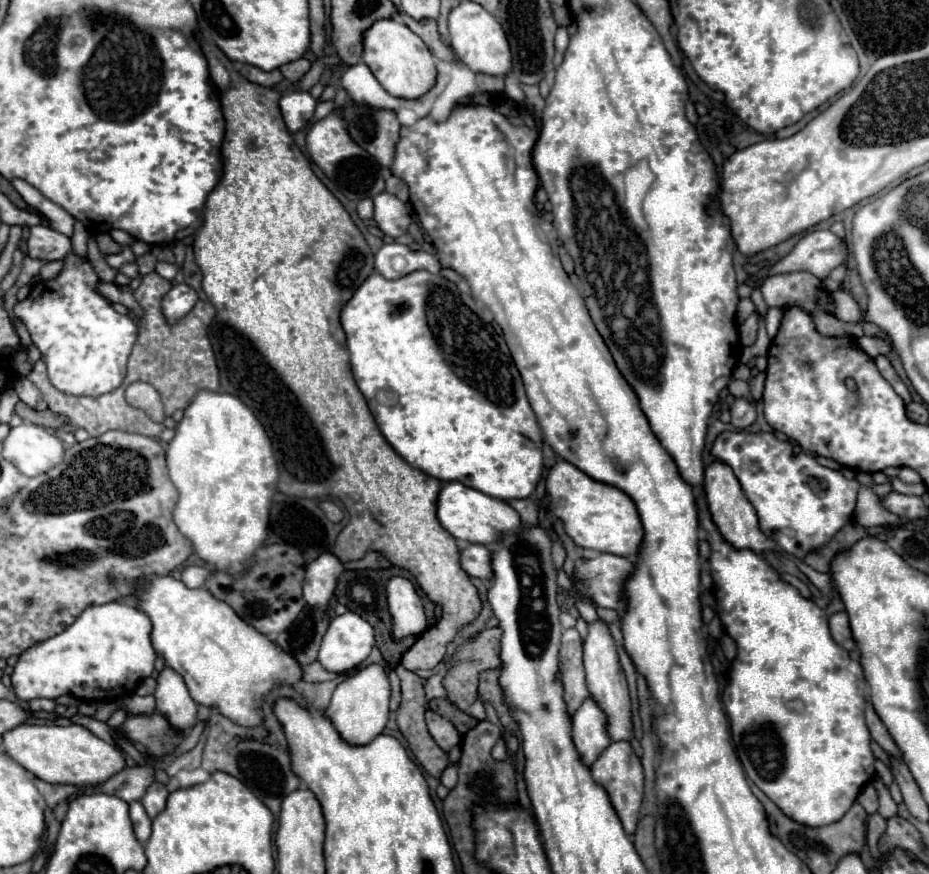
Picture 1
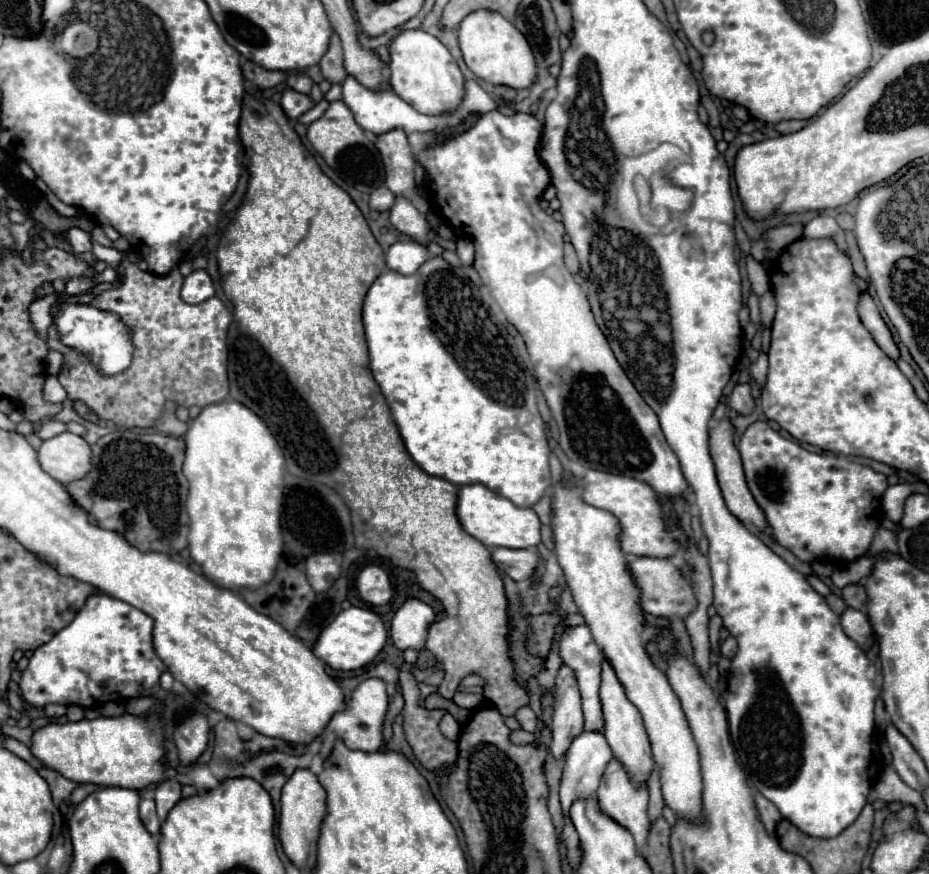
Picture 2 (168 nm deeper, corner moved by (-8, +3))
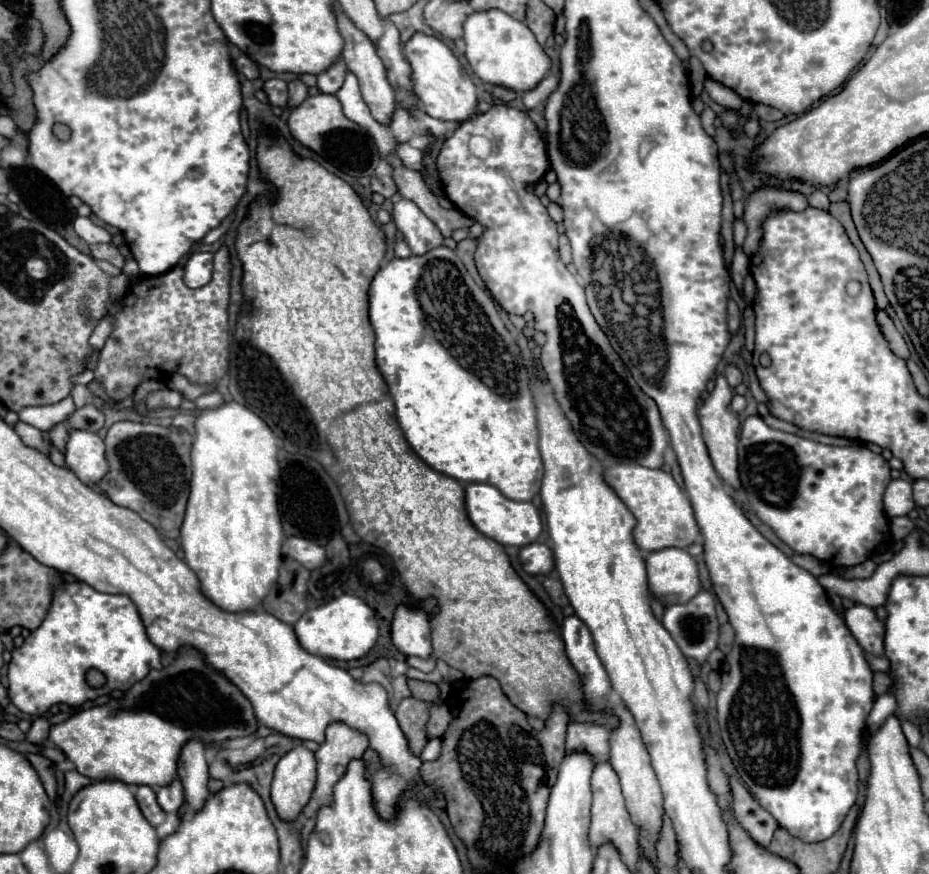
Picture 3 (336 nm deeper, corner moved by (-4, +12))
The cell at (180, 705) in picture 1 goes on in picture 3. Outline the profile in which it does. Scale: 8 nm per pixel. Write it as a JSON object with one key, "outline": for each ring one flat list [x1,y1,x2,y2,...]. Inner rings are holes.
{"outline":[[190,740,184,744,178,758,178,778,184,784,186,802,200,810,204,800,210,796,208,792,208,762,202,740]]}

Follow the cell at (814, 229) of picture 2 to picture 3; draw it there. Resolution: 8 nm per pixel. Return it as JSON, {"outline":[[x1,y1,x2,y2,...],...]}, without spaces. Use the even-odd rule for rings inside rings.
{"outline":[[816,190,816,192,812,192,812,194,808,196,808,206,828,212,828,208,830,208,830,200,828,200,826,192,822,192,822,190]]}

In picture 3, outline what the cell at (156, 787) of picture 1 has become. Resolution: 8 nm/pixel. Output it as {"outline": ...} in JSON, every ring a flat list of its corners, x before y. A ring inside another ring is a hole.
{"outline":[[174,778,172,784,168,784,168,786,156,788,156,800,164,812,176,814,184,802,184,790,182,790,180,778]]}

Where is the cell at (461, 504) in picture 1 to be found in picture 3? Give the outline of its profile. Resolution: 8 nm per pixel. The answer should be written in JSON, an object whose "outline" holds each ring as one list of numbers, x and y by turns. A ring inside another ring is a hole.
{"outline":[[472,482,466,484,466,512,470,522,480,530,484,536,504,544,504,546,526,546,532,544,538,534,542,532,542,522,538,510,532,502,514,502,506,498,498,488,492,484]]}

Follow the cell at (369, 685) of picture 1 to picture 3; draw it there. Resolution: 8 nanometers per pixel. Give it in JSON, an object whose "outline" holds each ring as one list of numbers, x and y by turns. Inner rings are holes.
{"outline":[[332,722,328,728,326,728,326,740,320,744,320,748,314,752,316,756,316,762,318,762,318,782,316,782,316,790,308,802,308,806,302,810,302,816,310,818,314,816,314,812,324,806,324,804,332,804,332,786,344,776,346,772,346,766,352,758,362,758,364,750,368,748,368,738,366,734,350,728,348,724,344,722]]}

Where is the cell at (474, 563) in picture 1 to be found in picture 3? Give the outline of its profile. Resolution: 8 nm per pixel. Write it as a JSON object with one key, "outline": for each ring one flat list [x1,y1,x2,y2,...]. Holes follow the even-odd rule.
{"outline":[[532,542,528,546,522,546,518,558,522,562,524,572,528,572,528,574,546,574,554,568,552,550,540,542]]}

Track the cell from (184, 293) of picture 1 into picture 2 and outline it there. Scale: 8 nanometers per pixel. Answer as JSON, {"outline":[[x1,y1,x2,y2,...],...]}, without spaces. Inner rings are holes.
{"outline":[[206,269,192,271,182,285,182,299,186,303,202,303,214,295,214,285]]}

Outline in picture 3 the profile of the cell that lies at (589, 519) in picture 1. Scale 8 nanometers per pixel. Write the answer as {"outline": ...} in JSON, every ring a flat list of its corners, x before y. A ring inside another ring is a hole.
{"outline":[[614,464,612,468,604,470,604,480,626,504,626,508,634,514,636,526,632,536,640,550,654,552,670,546,686,548,698,540,700,530,694,520,692,504,678,488,672,474,664,470,644,468,640,464]]}

